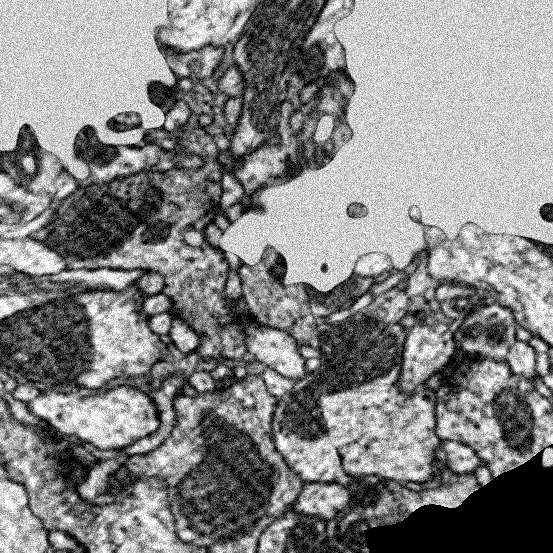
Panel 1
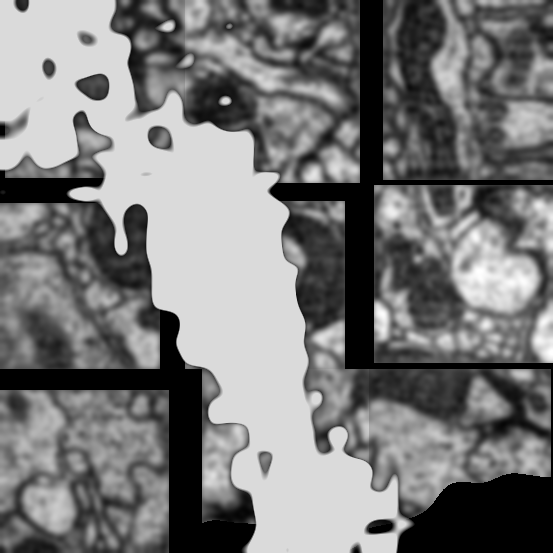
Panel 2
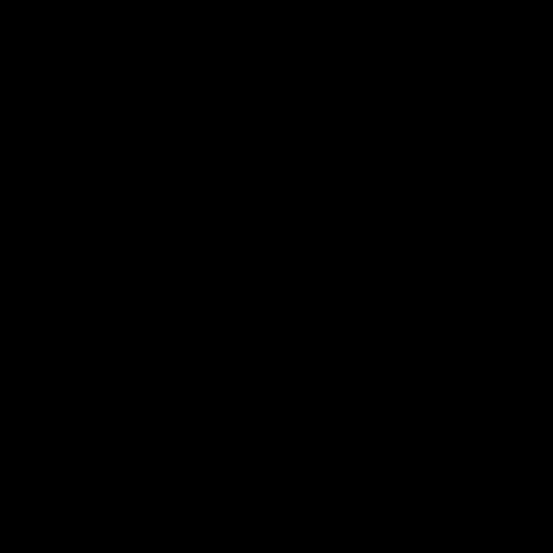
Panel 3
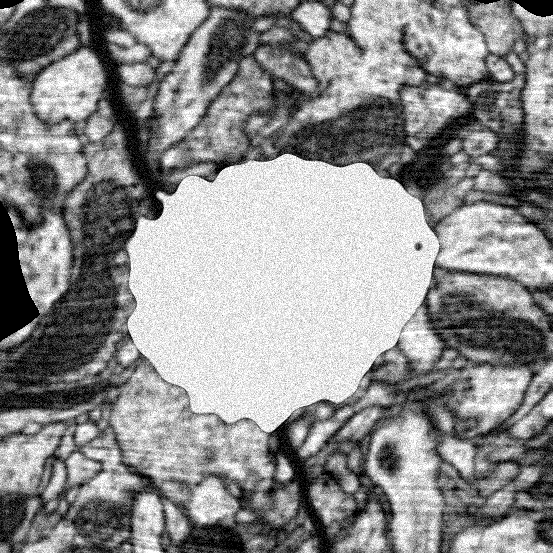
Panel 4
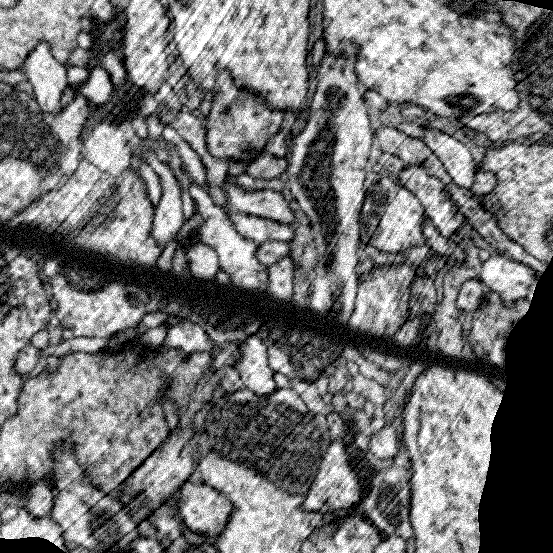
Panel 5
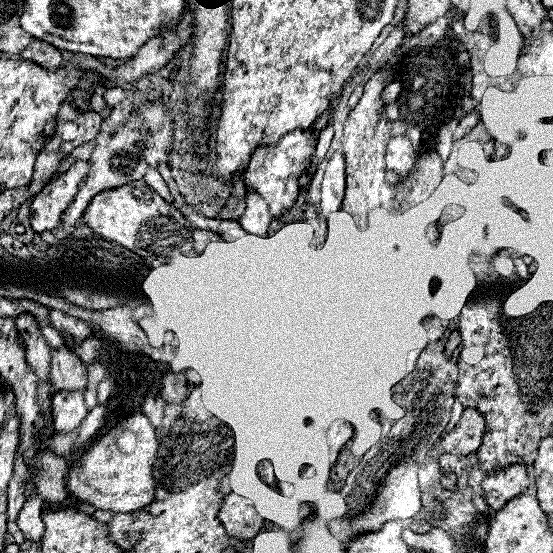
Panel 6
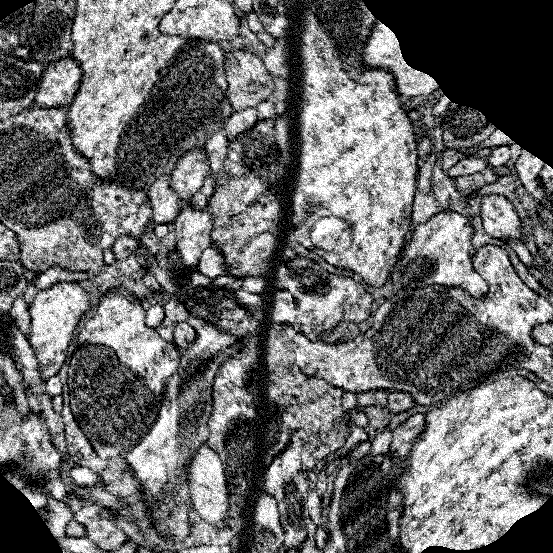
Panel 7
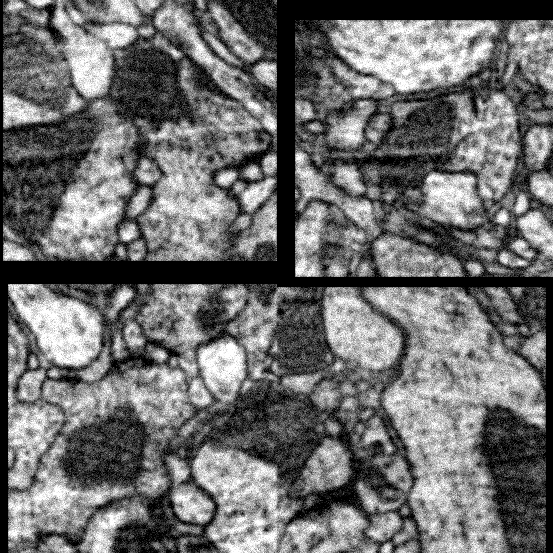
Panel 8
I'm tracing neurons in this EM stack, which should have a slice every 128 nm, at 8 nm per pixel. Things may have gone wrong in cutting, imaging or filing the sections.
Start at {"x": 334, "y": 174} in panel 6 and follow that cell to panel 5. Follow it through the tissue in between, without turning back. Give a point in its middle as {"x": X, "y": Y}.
{"x": 168, "y": 219}

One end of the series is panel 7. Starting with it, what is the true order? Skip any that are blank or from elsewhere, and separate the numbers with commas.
7, 1, 8, 2, 5, 4, 6

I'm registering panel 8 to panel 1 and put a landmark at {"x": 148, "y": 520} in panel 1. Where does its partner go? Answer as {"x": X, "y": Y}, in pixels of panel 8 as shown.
{"x": 27, "y": 436}

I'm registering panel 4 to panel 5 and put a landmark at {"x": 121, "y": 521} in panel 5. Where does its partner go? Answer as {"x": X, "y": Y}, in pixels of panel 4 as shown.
{"x": 253, "y": 31}

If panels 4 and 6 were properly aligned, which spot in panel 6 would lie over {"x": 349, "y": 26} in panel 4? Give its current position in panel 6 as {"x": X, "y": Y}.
{"x": 234, "y": 540}

